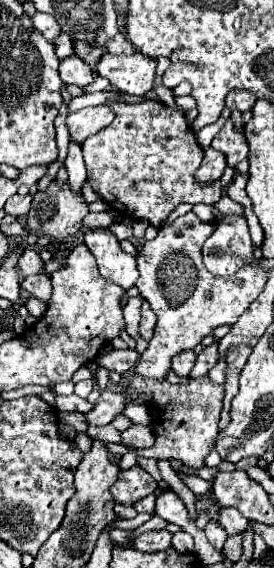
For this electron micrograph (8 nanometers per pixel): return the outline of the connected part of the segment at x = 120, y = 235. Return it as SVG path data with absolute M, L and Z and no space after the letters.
M115 222L109 229L113 233L116 233L116 237L119 241L130 239L133 237L133 229L131 225L126 225L122 222Z

